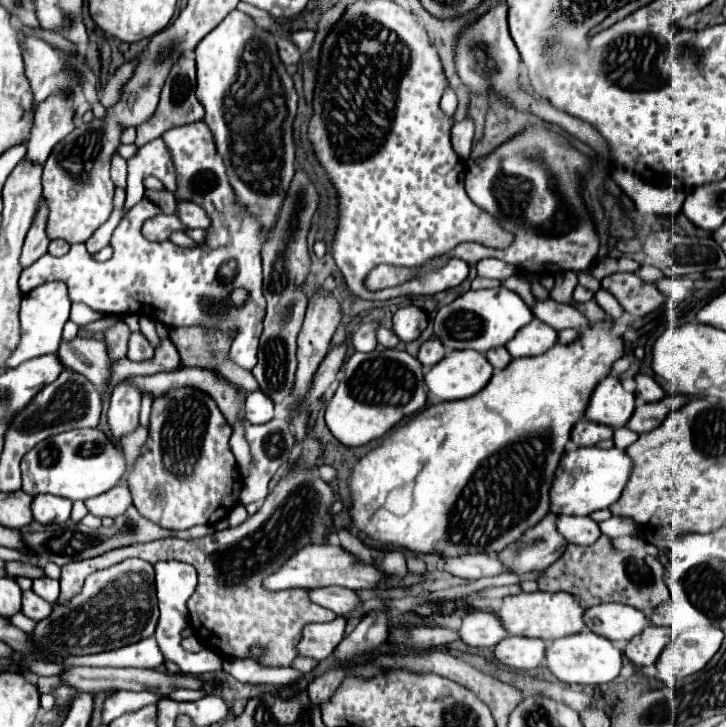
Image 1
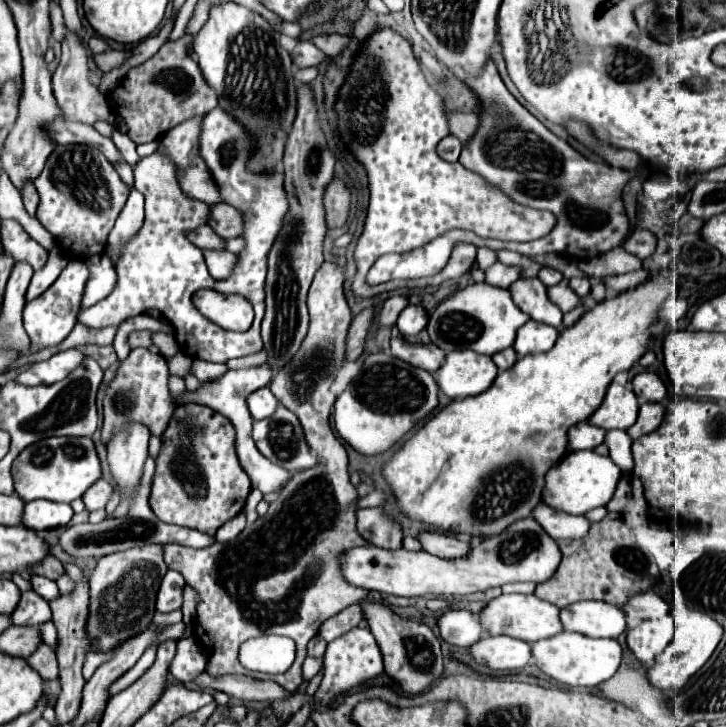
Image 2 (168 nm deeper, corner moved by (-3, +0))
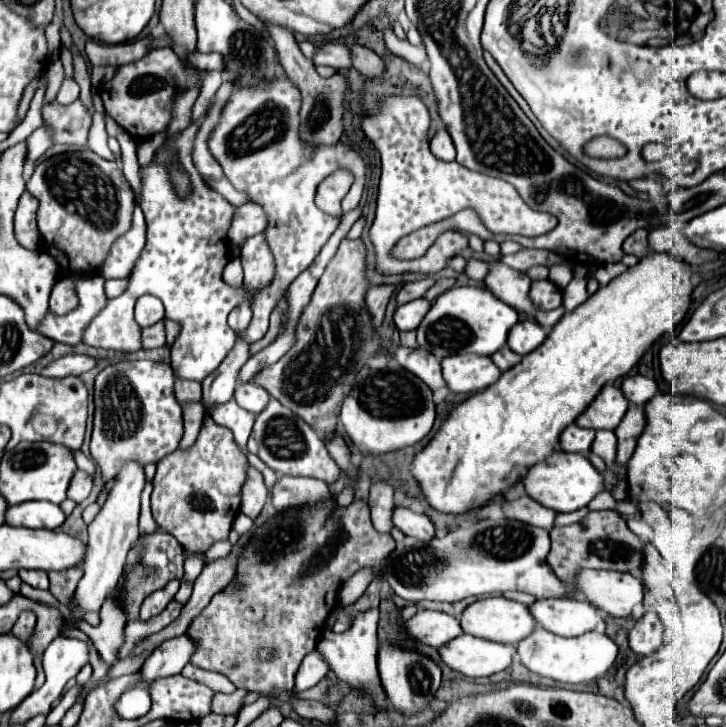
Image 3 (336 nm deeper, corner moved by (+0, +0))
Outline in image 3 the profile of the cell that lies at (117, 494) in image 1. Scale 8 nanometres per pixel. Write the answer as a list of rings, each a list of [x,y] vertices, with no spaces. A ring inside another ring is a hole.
[[[76,470],[70,480],[70,486],[68,486],[68,498],[74,502],[82,502],[82,500],[86,500],[90,490],[92,490],[90,474],[86,474],[84,470]]]

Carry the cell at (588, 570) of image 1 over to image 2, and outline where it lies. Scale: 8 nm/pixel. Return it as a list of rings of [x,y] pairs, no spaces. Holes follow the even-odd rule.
[[[609,512],[601,522],[593,524],[585,538],[571,540],[571,542],[567,542],[567,540],[557,540],[557,542],[559,542],[563,560],[561,560],[559,568],[555,570],[555,574],[547,582],[537,584],[535,592],[537,592],[539,598],[545,598],[545,600],[549,600],[549,602],[553,602],[555,606],[561,606],[561,608],[565,608],[569,604],[575,604],[575,602],[581,602],[581,600],[603,600],[603,602],[611,602],[611,604],[617,604],[617,606],[625,606],[631,596],[651,590],[661,576],[659,566],[655,564],[655,560],[651,560],[649,556],[645,556],[637,548],[637,544],[631,538],[631,530],[623,524],[621,514],[615,514],[615,512]]]

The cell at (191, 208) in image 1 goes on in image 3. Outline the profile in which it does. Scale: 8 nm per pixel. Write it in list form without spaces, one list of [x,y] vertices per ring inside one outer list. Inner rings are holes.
[[[248,202],[236,210],[228,238],[236,246],[240,246],[246,238],[262,232],[266,224],[268,224],[268,214],[264,212],[264,208],[256,202]]]

